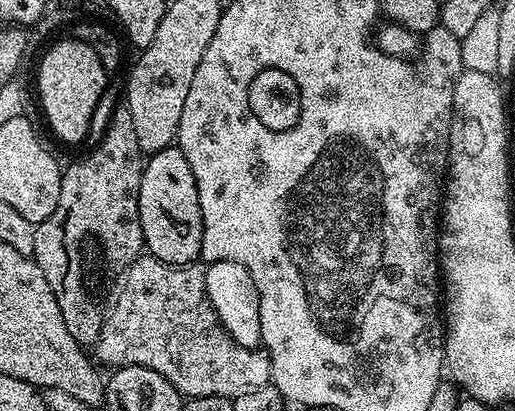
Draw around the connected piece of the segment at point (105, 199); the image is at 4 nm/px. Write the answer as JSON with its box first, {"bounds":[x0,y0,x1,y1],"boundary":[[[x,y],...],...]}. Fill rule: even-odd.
{"bounds":[32,105,147,347],"boundary":[[[118,105],[105,125],[101,142],[86,157],[64,166],[59,203],[55,203],[55,211],[51,211],[51,215],[35,231],[32,258],[37,262],[39,271],[43,271],[51,291],[55,291],[55,303],[59,303],[59,312],[63,315],[63,323],[67,323],[67,331],[71,331],[71,339],[75,339],[83,347],[96,346],[101,334],[106,311],[103,304],[106,300],[105,288],[109,284],[110,288],[134,259],[142,256],[145,249],[143,227],[139,223],[139,183],[143,179],[147,157],[139,147],[128,105]]]}

